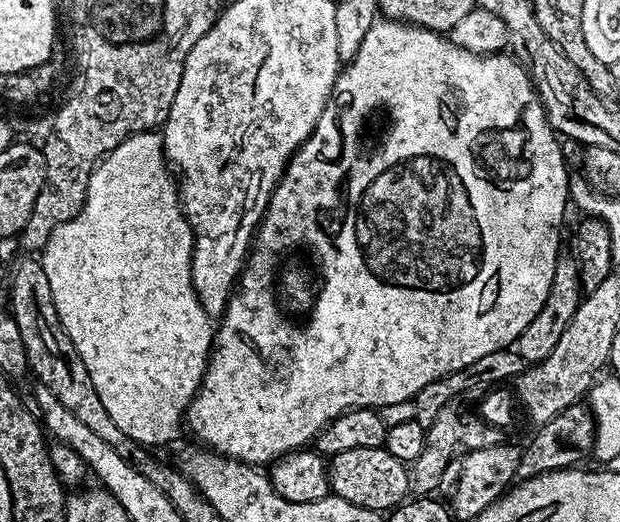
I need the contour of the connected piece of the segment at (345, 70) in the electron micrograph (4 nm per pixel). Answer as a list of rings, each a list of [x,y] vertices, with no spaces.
[[[377,21],[373,29],[369,29],[365,41],[361,41],[357,57],[340,70],[331,90],[331,100],[325,105],[313,133],[295,150],[291,162],[287,164],[286,171],[279,178],[279,183],[271,194],[271,200],[267,202],[267,213],[255,233],[251,253],[247,256],[247,264],[243,266],[235,290],[231,292],[231,300],[228,301],[227,308],[223,310],[214,328],[211,356],[207,358],[207,372],[203,375],[203,384],[187,407],[186,430],[191,430],[203,442],[200,444],[204,448],[218,451],[220,455],[226,455],[229,459],[252,465],[270,465],[281,456],[288,455],[290,451],[306,448],[325,425],[329,425],[338,415],[344,415],[346,411],[356,411],[358,407],[378,409],[397,402],[409,402],[430,382],[445,377],[451,371],[461,370],[473,361],[488,356],[489,353],[510,348],[521,333],[521,329],[525,329],[525,325],[529,325],[529,321],[533,321],[533,317],[541,313],[541,305],[545,305],[545,297],[549,297],[549,285],[553,285],[553,269],[561,254],[559,230],[563,227],[563,214],[566,213],[567,207],[569,211],[569,170],[567,171],[567,163],[563,160],[563,151],[559,148],[559,143],[561,144],[560,136],[551,128],[543,102],[527,76],[527,70],[515,62],[510,54],[478,55],[469,49],[458,47],[446,34],[438,31],[426,31],[424,27],[413,27],[410,23],[398,21]]]

